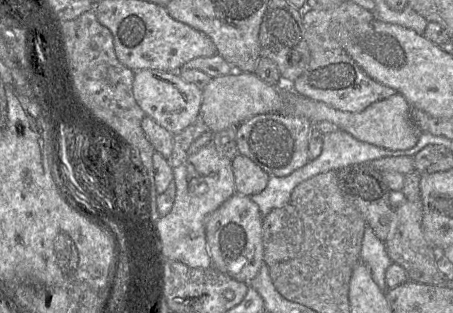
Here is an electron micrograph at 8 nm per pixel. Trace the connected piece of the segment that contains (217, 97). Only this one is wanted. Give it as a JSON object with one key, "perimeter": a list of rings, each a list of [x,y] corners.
{"perimeter":[[[233,71],[212,78],[202,89],[200,118],[211,132],[218,133],[231,126],[239,126],[255,115],[280,112],[282,105],[282,92],[278,85],[267,84],[254,72]]]}

